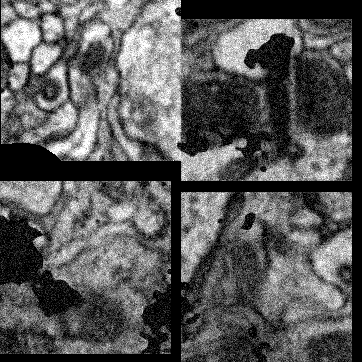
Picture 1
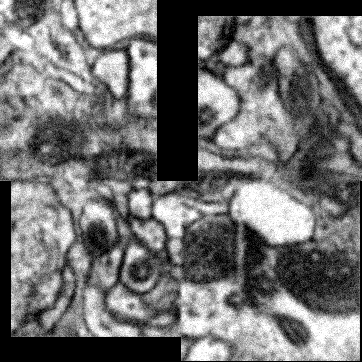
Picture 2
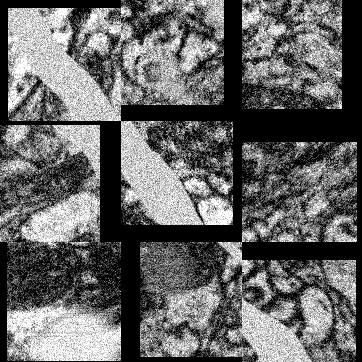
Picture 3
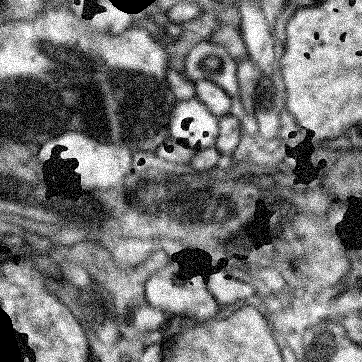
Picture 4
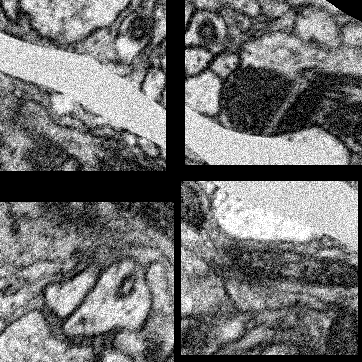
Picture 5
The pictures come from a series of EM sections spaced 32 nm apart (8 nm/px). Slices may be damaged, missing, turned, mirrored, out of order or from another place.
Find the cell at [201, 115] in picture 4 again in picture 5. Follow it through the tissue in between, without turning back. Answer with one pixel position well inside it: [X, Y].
[202, 94]

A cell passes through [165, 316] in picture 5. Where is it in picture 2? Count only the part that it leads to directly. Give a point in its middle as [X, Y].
[261, 118]

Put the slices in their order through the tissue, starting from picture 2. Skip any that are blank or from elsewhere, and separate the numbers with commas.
2, 1, 5, 3, 4

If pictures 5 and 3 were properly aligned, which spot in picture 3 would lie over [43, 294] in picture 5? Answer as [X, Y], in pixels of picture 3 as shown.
[219, 44]

